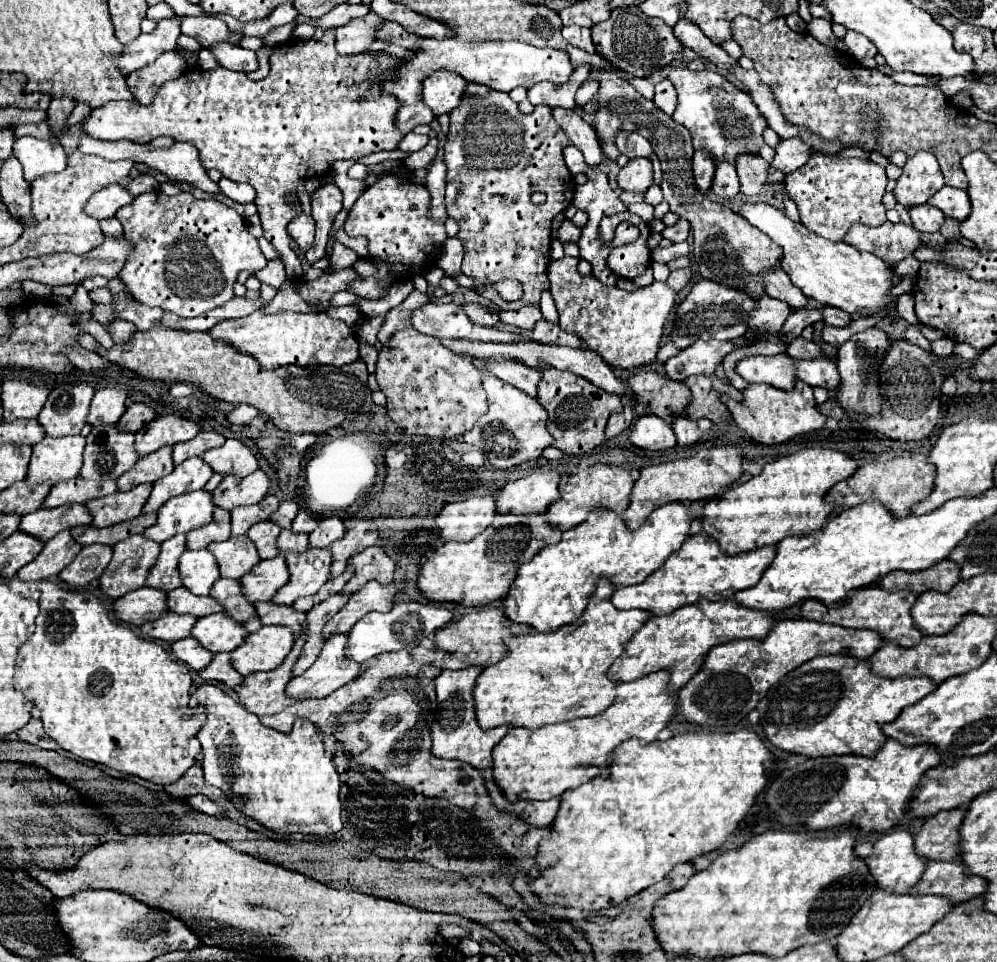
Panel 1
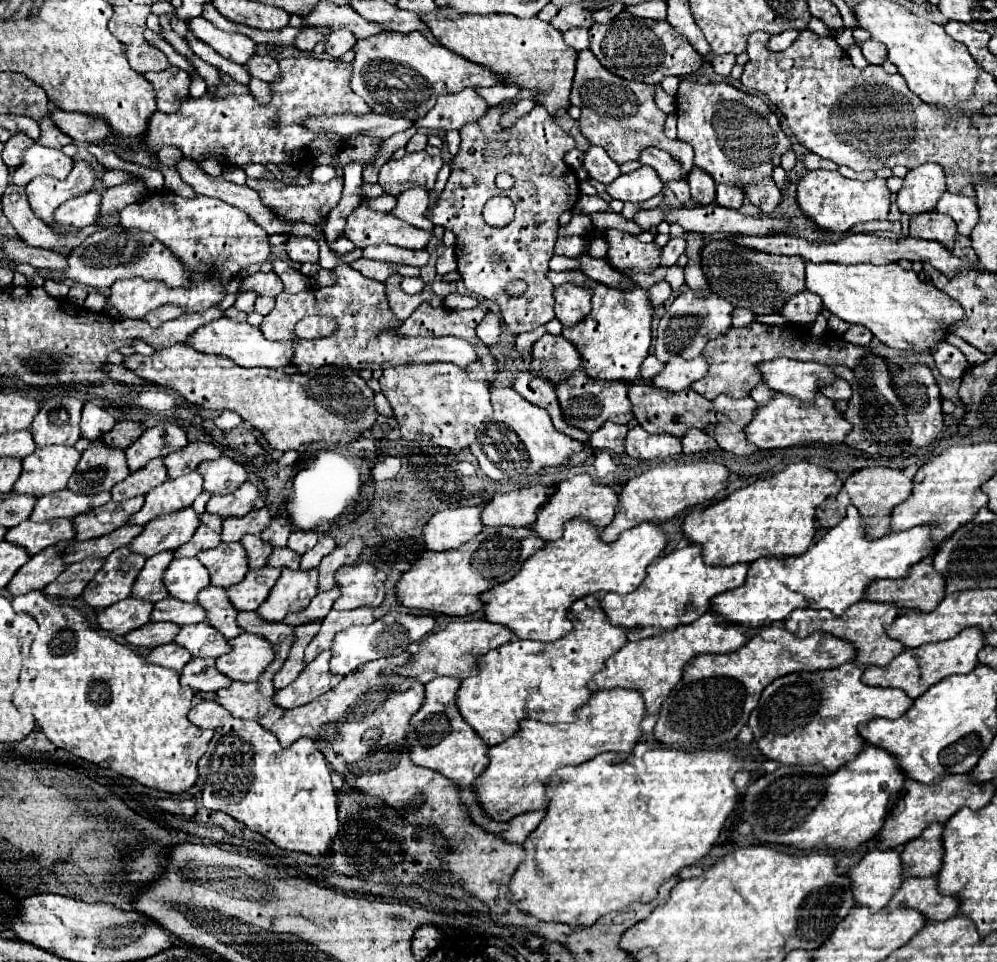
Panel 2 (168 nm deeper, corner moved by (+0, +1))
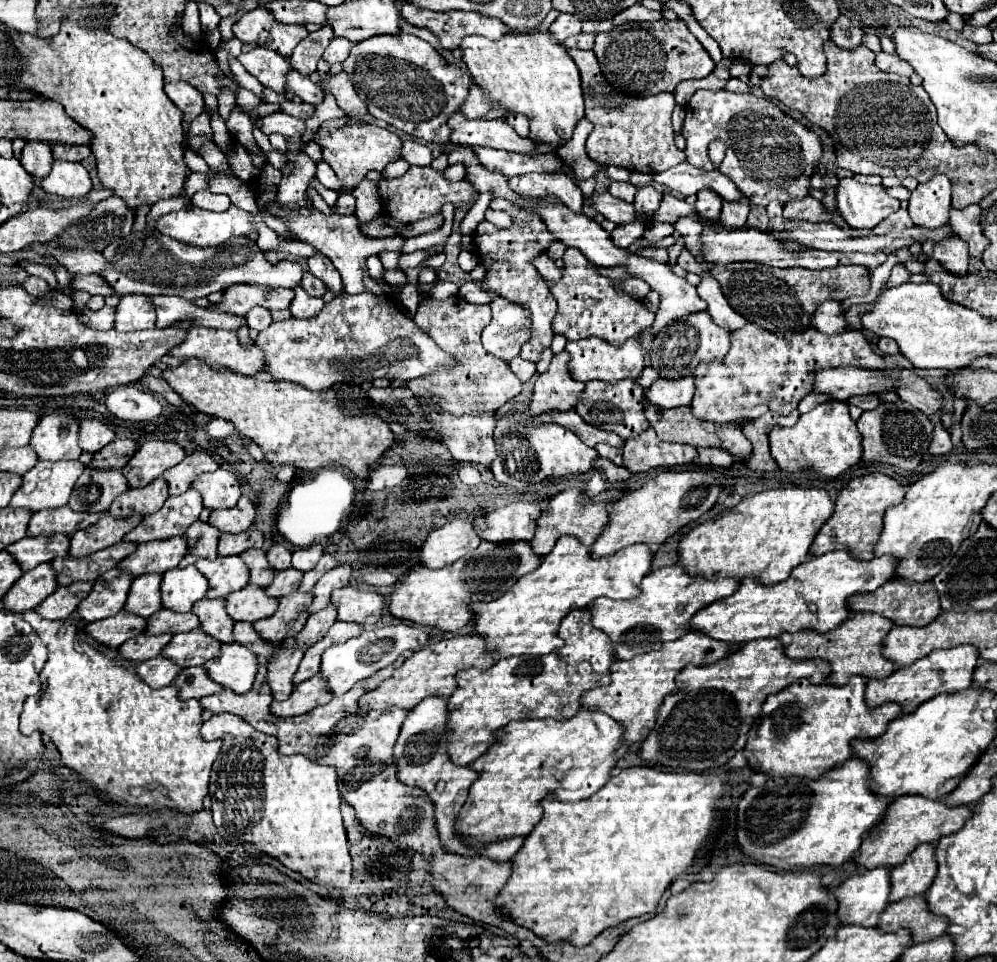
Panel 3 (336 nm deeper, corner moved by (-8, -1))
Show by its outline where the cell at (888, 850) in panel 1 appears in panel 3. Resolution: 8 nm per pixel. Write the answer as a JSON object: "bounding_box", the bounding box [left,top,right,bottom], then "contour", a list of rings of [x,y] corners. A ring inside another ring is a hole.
{"bounding_box":[836,866,890,926],"contour":[[[880,866],[862,870],[844,880],[836,890],[838,916],[842,924],[876,926],[880,914],[890,904],[890,870]]]}

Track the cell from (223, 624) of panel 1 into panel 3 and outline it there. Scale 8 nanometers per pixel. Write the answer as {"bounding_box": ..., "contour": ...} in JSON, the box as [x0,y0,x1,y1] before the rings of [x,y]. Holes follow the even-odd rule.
{"bounding_box":[162,630,222,668],"contour":[[[202,630],[174,634],[170,644],[162,650],[162,656],[176,660],[182,668],[202,666],[206,660],[218,656],[222,644],[212,636],[206,636]]]}

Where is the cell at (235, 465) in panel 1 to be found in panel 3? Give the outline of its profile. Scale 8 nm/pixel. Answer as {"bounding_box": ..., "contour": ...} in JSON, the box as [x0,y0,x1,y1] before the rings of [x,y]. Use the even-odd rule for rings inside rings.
{"bounding_box":[192,468,242,510],"contour":[[[218,468],[216,472],[206,472],[202,476],[198,476],[198,480],[194,480],[192,484],[204,498],[204,506],[210,510],[216,508],[232,508],[236,506],[238,498],[240,498],[240,490],[242,484],[238,480],[236,474],[232,474],[230,470],[222,470]]]}

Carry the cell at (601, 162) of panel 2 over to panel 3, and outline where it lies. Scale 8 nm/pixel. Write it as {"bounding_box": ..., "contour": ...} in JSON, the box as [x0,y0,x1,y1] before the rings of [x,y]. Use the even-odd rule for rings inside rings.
{"bounding_box":[608,182,636,202],"contour":[[[612,182],[608,186],[608,192],[620,200],[626,200],[626,202],[632,202],[634,200],[634,194],[636,194],[636,186],[632,186],[630,182]]]}

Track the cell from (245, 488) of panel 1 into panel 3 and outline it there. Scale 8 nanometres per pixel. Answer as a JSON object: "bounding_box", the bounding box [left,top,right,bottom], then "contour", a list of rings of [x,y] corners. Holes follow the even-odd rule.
{"bounding_box":[208,496,256,534],"contour":[[[242,496],[234,508],[214,510],[210,514],[208,522],[212,526],[220,528],[220,532],[238,534],[238,532],[244,532],[244,530],[248,530],[252,526],[254,516],[256,516],[256,508],[254,508],[252,500],[246,498],[246,496]]]}

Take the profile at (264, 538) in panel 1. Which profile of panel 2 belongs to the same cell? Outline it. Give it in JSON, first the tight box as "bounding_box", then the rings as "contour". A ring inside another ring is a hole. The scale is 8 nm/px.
{"bounding_box":[240,534,272,570],"contour":[[[246,534],[246,538],[240,540],[244,550],[246,550],[246,558],[248,558],[248,566],[250,570],[258,570],[262,566],[266,566],[268,562],[268,556],[272,554],[272,548],[266,546],[262,542],[260,536],[254,536],[254,534]]]}

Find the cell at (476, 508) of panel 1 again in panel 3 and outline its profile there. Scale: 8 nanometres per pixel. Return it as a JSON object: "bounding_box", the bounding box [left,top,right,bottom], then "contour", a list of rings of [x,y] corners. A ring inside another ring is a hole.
{"bounding_box":[422,518,482,568],"contour":[[[454,518],[428,534],[422,544],[422,564],[428,568],[444,568],[472,552],[480,542],[482,540],[470,520]]]}

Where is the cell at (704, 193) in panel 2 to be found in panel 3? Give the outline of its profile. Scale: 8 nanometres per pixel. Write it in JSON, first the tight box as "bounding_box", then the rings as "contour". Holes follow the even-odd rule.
{"bounding_box":[694,188,722,220],"contour":[[[704,188],[702,192],[698,192],[696,196],[698,196],[698,200],[694,204],[694,210],[704,220],[718,220],[720,208],[722,208],[722,200],[718,200],[718,196],[714,196],[714,192],[710,192],[708,188]]]}

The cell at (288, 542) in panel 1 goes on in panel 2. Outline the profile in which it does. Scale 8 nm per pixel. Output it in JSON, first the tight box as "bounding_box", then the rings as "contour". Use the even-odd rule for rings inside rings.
{"bounding_box":[268,548,300,570],"contour":[[[282,548],[282,550],[274,550],[270,554],[270,560],[268,560],[268,566],[274,566],[274,568],[290,568],[290,570],[296,570],[300,566],[300,556],[288,548]]]}

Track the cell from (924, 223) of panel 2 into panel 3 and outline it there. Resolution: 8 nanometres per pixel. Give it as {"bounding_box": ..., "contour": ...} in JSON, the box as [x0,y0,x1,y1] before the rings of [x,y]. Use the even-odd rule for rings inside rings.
{"bounding_box":[922,236,968,274],"contour":[[[950,236],[950,240],[942,240],[942,244],[930,244],[926,240],[922,244],[922,252],[930,258],[938,260],[948,272],[952,274],[966,274],[968,272],[968,248],[960,236]]]}

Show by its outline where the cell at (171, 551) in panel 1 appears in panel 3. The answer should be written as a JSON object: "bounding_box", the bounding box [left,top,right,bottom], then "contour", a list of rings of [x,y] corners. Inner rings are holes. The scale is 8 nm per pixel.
{"bounding_box":[126,574,162,618],"contour":[[[146,574],[138,576],[132,582],[128,600],[126,600],[126,610],[132,614],[138,614],[142,618],[152,616],[162,608],[162,596],[160,596],[160,582],[162,576],[158,574]]]}

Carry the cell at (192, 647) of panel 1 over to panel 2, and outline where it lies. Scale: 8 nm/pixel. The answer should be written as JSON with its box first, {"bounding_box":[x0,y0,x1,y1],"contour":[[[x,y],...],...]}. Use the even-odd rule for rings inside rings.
{"bounding_box":[146,642,192,672],"contour":[[[174,642],[164,644],[164,646],[158,646],[158,648],[154,648],[146,656],[146,662],[152,662],[152,664],[158,664],[158,666],[176,670],[176,672],[180,672],[190,660],[192,660],[190,652],[188,650],[182,650],[180,646],[174,646]]]}

